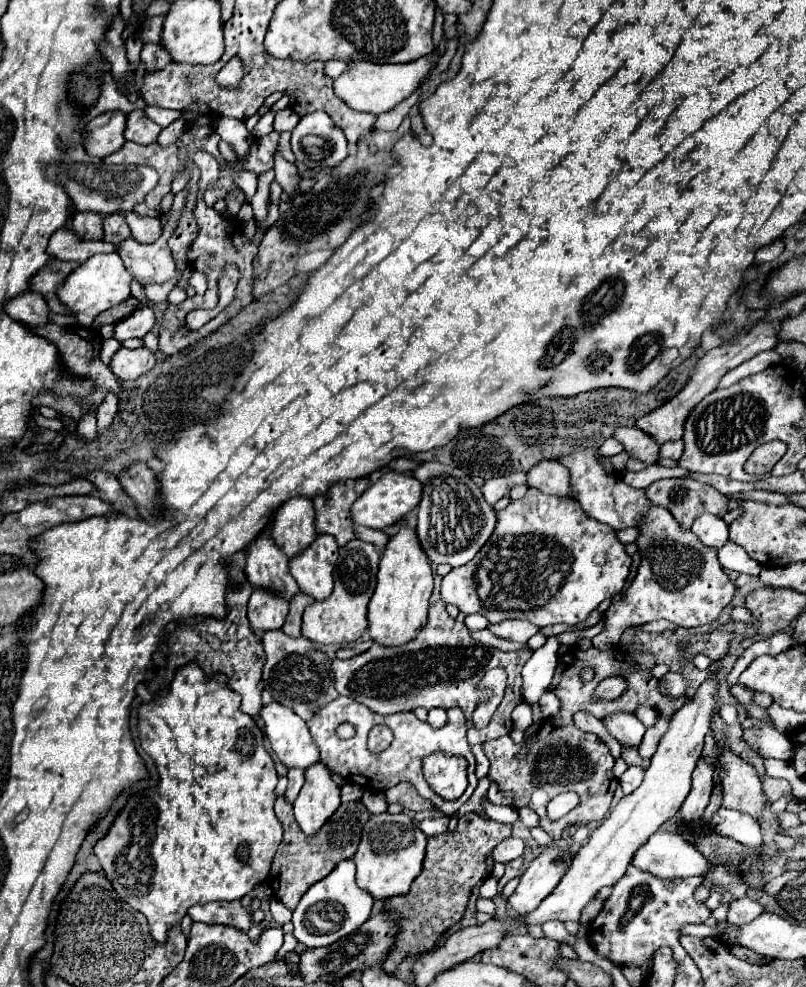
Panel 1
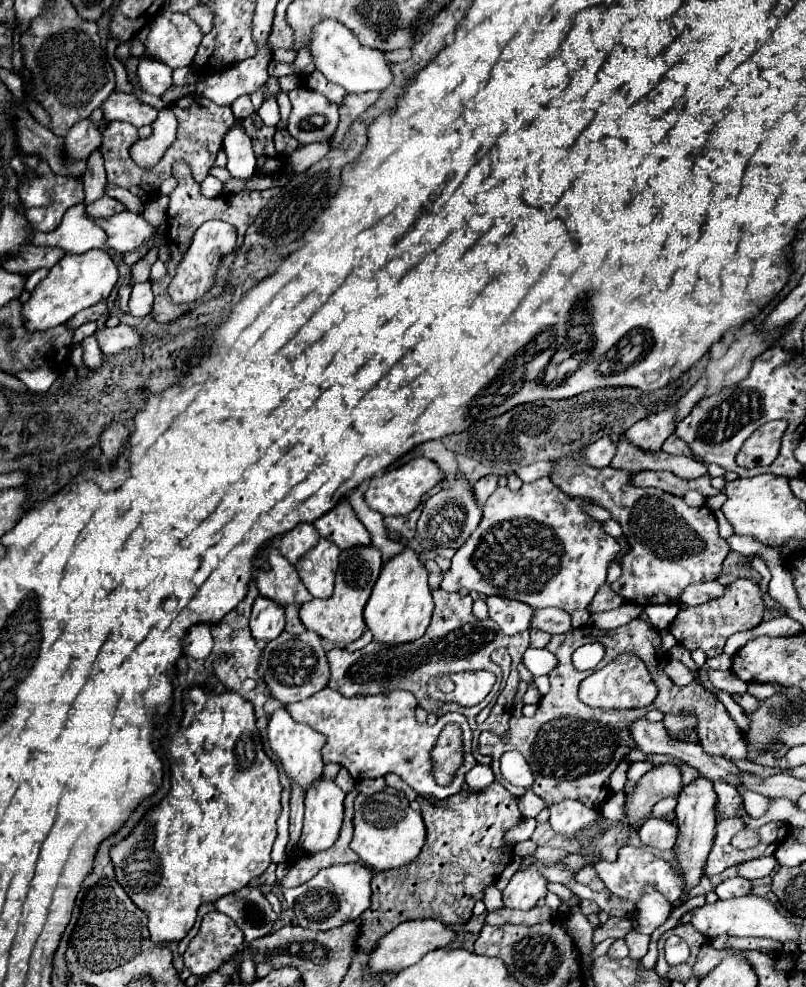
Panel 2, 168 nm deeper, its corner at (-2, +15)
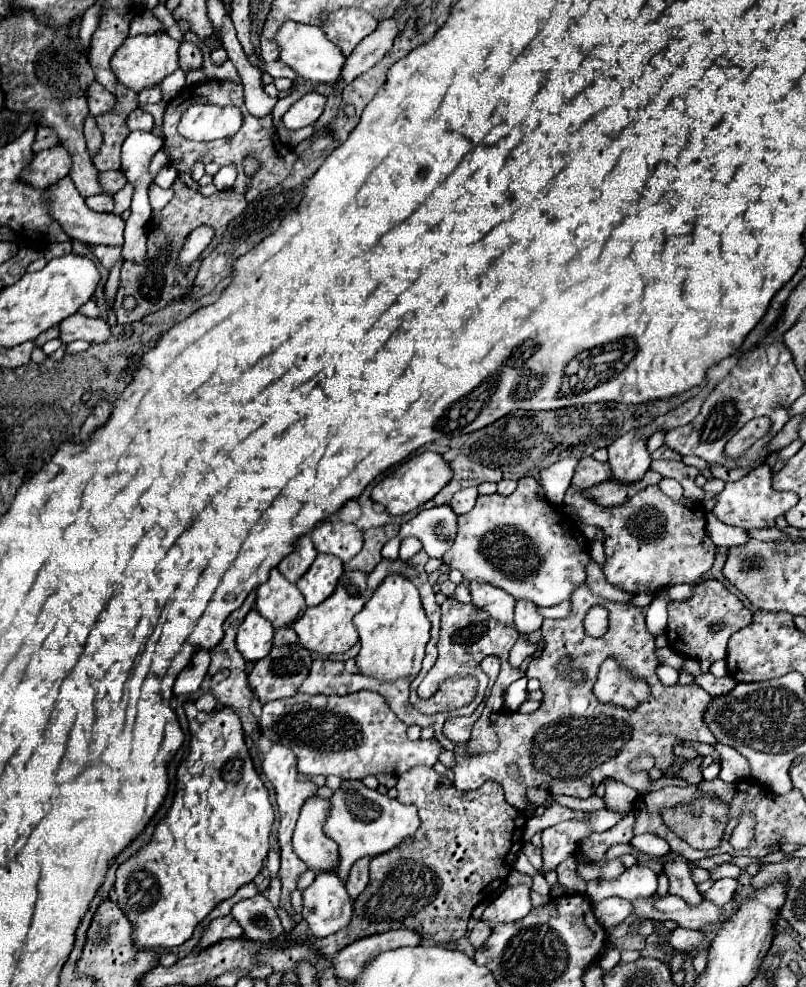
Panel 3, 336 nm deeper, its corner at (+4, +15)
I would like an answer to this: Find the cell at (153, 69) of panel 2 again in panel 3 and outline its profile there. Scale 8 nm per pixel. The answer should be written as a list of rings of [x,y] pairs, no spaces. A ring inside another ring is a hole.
[[[153,85],[149,89],[143,89],[139,93],[139,105],[143,103],[161,103],[163,101],[163,93],[161,93],[161,85]]]

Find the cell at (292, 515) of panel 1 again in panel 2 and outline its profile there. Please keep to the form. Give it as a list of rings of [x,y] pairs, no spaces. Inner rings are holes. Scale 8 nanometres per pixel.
[[[301,523],[281,537],[279,551],[283,557],[287,557],[287,561],[291,565],[295,565],[307,551],[311,551],[315,547],[317,541],[319,541],[317,529],[309,523]]]

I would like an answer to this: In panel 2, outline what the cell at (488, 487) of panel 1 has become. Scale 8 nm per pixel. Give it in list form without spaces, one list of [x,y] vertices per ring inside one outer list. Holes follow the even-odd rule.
[[[489,475],[489,477],[479,479],[479,481],[473,485],[473,495],[475,495],[477,503],[483,505],[483,503],[487,501],[487,497],[493,493],[495,487],[497,487],[497,477],[495,477],[495,475]]]

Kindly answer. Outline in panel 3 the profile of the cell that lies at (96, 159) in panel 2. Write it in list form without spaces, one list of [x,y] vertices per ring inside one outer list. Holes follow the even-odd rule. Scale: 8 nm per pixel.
[[[89,115],[89,117],[85,119],[85,129],[83,129],[83,133],[85,133],[85,141],[87,141],[87,151],[89,151],[91,157],[95,157],[95,155],[97,155],[97,149],[101,147],[103,137],[101,137],[101,131],[97,129],[97,125],[95,125],[95,117],[93,117],[93,115]]]

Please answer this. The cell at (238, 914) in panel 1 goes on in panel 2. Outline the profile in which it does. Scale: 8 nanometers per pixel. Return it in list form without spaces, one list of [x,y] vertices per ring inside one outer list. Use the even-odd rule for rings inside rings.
[[[249,885],[239,893],[221,897],[215,903],[215,907],[239,925],[247,943],[271,933],[273,925],[279,921],[277,913],[271,909],[265,895],[261,895],[257,887]]]

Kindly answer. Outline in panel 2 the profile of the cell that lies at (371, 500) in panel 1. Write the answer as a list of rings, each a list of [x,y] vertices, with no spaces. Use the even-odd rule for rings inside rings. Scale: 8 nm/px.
[[[415,457],[401,467],[389,469],[389,471],[373,477],[369,483],[369,489],[365,493],[365,503],[371,509],[379,511],[381,515],[407,515],[419,507],[423,495],[429,493],[441,479],[443,479],[443,473],[435,461],[431,461],[427,457]]]

